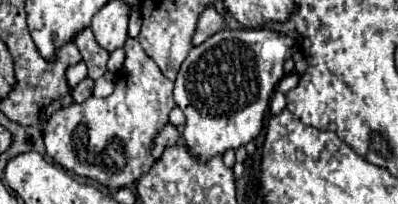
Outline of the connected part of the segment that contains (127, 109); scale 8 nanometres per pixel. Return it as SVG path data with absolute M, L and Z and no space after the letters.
M128 39L124 45L126 51L126 61L122 67L122 75L116 81L116 89L110 97L106 99L98 99L98 97L90 97L84 103L72 103L66 109L56 111L50 121L46 123L46 131L44 131L44 143L46 143L46 153L50 157L54 157L62 167L90 177L90 179L98 179L104 181L106 187L134 187L134 183L148 173L148 169L152 169L154 165L154 157L152 157L152 147L154 147L154 139L156 135L164 129L164 125L168 125L168 115L170 111L176 107L174 97L172 97L172 89L174 83L168 81L160 69L156 67L156 63L144 53L144 49L140 47L138 39Z

